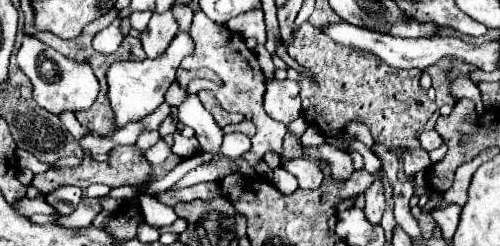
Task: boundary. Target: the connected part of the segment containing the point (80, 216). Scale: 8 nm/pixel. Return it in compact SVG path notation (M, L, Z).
M84 197L72 215L60 217L58 225L62 225L62 227L88 227L88 225L92 225L92 219L98 213L100 213L100 199L98 197L96 199Z

